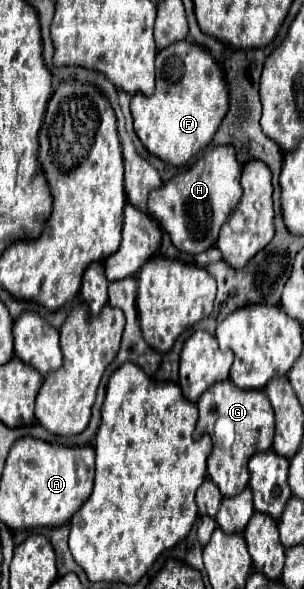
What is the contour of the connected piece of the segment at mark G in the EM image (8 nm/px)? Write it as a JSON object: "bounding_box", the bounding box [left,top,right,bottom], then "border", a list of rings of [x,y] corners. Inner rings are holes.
{"bounding_box":[198,380,274,496],"border":[[[230,380],[210,386],[198,400],[200,432],[212,436],[213,448],[208,456],[208,476],[222,490],[224,496],[234,496],[248,486],[248,460],[256,452],[272,448],[274,414],[262,390],[242,390]]]}

